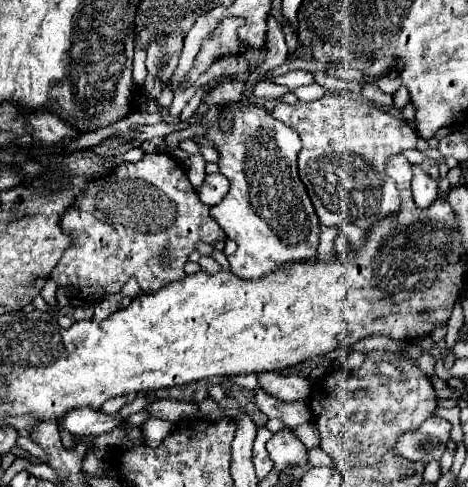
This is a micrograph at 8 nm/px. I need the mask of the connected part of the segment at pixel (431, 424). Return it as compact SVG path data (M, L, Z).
M431 416L421 424L419 430L413 434L403 434L397 440L397 452L411 462L419 460L423 464L429 464L433 460L441 460L441 454L449 442L449 434L451 424L439 416Z

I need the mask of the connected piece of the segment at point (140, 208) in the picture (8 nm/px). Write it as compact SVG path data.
M147 152L139 162L123 164L107 176L91 180L85 190L79 192L79 198L73 200L71 208L63 212L61 228L73 242L49 278L55 280L59 288L75 288L83 300L99 300L103 294L117 294L131 278L137 280L141 294L153 294L187 276L183 268L199 240L209 244L227 240L225 232L209 216L209 206L199 202L197 192L187 180L185 168L165 152Z

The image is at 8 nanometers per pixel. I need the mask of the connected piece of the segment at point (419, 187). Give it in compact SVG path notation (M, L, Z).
M413 164L411 170L413 170L413 198L419 208L427 208L439 196L437 182L417 164Z

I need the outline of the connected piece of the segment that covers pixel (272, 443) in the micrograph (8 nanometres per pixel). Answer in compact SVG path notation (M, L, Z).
M283 428L273 434L273 438L267 442L269 456L274 463L274 469L283 471L287 466L303 466L307 464L307 450L301 444L299 438L295 438L291 428Z

